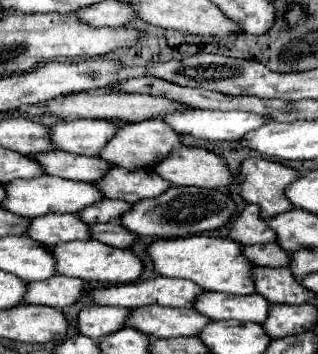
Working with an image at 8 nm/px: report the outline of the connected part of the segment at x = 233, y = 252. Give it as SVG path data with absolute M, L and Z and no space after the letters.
M191 235L179 239L157 239L149 247L149 255L155 263L155 269L163 277L181 277L191 279L205 291L223 291L231 295L251 295L255 293L255 279L251 263L243 255L243 245L239 241L221 239L221 237L207 237L207 235Z

